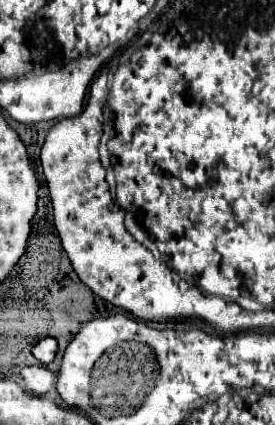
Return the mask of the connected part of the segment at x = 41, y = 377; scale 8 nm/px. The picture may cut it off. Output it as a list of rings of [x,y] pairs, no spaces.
[[[26,366],[22,368],[22,378],[26,382],[26,390],[30,394],[42,396],[56,384],[56,372],[48,370],[48,366]]]

